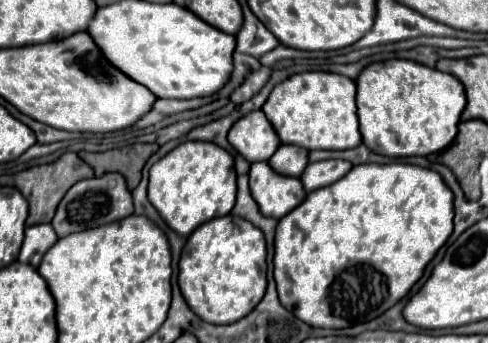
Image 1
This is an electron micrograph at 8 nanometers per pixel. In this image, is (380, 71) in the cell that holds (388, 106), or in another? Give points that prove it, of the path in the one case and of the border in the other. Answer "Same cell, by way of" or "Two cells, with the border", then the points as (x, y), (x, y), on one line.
Same cell, by way of (389, 94)

